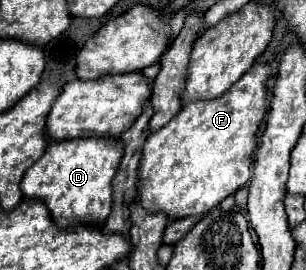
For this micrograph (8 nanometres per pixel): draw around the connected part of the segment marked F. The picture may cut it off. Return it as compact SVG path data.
M256 62L220 100L202 100L184 104L184 108L166 126L148 136L140 158L140 204L146 212L162 212L172 218L202 216L218 206L226 196L242 188L252 176L256 132L266 114L266 82L270 78L270 66Z

